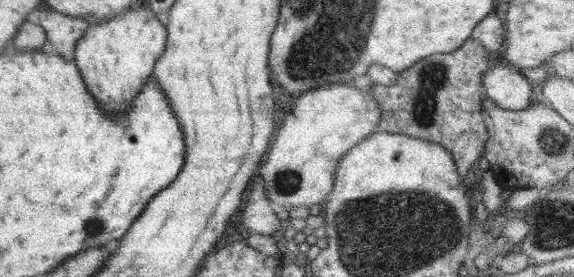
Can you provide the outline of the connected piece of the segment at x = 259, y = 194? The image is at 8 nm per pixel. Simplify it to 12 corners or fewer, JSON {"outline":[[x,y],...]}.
{"outline":[[263,182],[250,191],[240,227],[272,237],[282,224]]}

